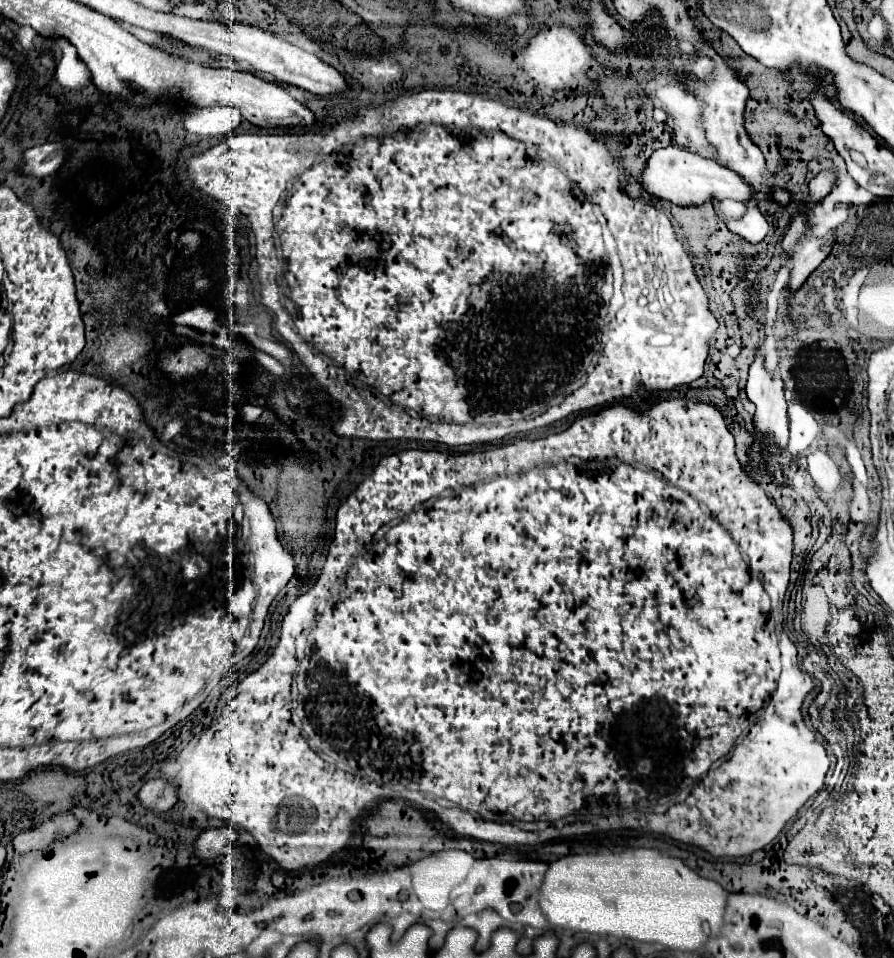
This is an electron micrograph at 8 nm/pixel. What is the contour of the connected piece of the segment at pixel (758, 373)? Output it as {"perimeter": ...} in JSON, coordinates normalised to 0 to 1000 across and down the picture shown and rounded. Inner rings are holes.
{"perimeter":[[[847,365],[845,376],[838,384],[836,397],[836,413],[847,424],[845,430],[845,445],[856,453],[856,461],[860,463],[860,455],[871,461],[874,468],[883,461],[883,434],[880,434],[880,418],[878,418],[878,401],[869,392],[865,392],[856,384],[856,374]]]}

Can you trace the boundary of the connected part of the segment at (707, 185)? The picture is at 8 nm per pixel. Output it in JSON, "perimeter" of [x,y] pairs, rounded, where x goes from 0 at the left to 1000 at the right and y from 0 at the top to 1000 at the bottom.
{"perimeter":[[[757,152],[735,157],[726,165],[724,175],[717,184],[717,190],[710,190],[710,188],[704,190],[701,200],[706,205],[730,203],[735,207],[744,207],[744,209],[751,209],[762,215],[786,213],[789,209],[795,209],[795,205],[804,205],[804,209],[820,207],[820,209],[829,209],[829,211],[836,209],[836,205],[840,205],[840,196],[836,196],[836,192],[831,192],[829,184],[822,184],[822,180],[800,171],[798,167],[766,159],[764,154],[757,154]]]}

